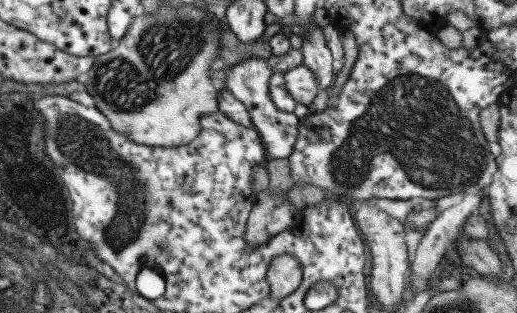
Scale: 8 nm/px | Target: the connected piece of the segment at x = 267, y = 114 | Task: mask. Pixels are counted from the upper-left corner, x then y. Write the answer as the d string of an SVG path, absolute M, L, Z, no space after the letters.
M245 59L243 63L231 67L231 71L227 73L227 89L233 93L233 97L237 101L243 103L245 111L249 113L249 119L253 123L253 129L259 133L259 141L265 147L265 157L269 159L289 159L297 141L297 133L299 133L299 119L293 113L285 113L279 111L273 101L269 99L269 91L267 91L267 83L271 79L271 71L265 65L267 61L261 59Z

